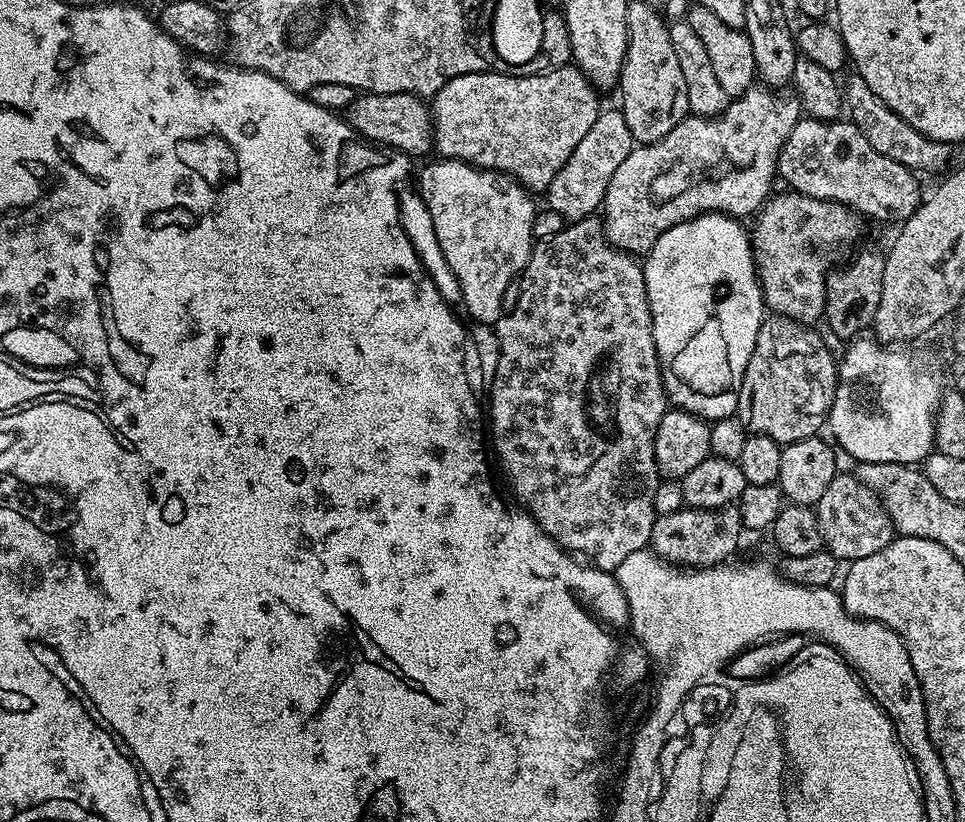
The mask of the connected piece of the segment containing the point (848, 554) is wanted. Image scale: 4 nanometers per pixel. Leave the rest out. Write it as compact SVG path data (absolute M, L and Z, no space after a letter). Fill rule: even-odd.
M838 474L826 486L826 494L814 506L816 517L822 529L822 538L824 539L824 548L836 557L840 562L851 562L858 558L870 558L870 554L878 554L894 538L894 529L892 519L888 517L888 512L884 509L884 504L874 490L870 490L854 474Z

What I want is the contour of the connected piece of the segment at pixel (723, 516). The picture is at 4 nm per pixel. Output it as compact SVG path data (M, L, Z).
M736 506L726 508L679 508L674 514L657 516L652 527L651 551L669 564L683 566L688 570L699 570L719 565L740 544L740 535L746 529L740 509Z

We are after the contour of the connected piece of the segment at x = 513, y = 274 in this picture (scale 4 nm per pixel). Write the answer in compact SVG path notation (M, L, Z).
M443 158L421 170L418 191L434 222L438 246L458 278L462 308L478 323L495 325L505 311L504 295L517 279L518 265L532 252L532 223L538 211L535 199L503 172Z

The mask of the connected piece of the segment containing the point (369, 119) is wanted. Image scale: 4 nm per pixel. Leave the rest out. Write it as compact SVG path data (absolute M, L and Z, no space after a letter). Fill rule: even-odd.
M365 92L357 95L356 100L346 110L346 119L349 126L365 141L389 149L402 150L410 156L422 156L428 150L430 152L434 144L429 105L421 97L409 92Z

